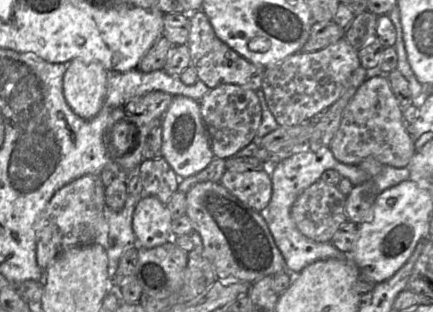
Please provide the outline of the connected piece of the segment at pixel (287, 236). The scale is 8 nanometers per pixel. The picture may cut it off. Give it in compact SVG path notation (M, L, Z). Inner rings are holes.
M300 148L289 158L276 164L272 169L272 197L269 205L260 212L265 219L274 241L286 262L287 271L292 275L298 275L305 267L318 260L344 259L349 257L337 249L331 242L316 242L304 236L297 228L292 217L291 210L294 202L300 194L321 179L324 171L333 169L338 171L343 178L349 179L354 186L373 180L379 192L383 192L403 181L410 179L410 171L407 167L395 168L384 166L382 171L371 176L358 165L350 165L339 162L330 148L320 148L313 152L308 148Z

